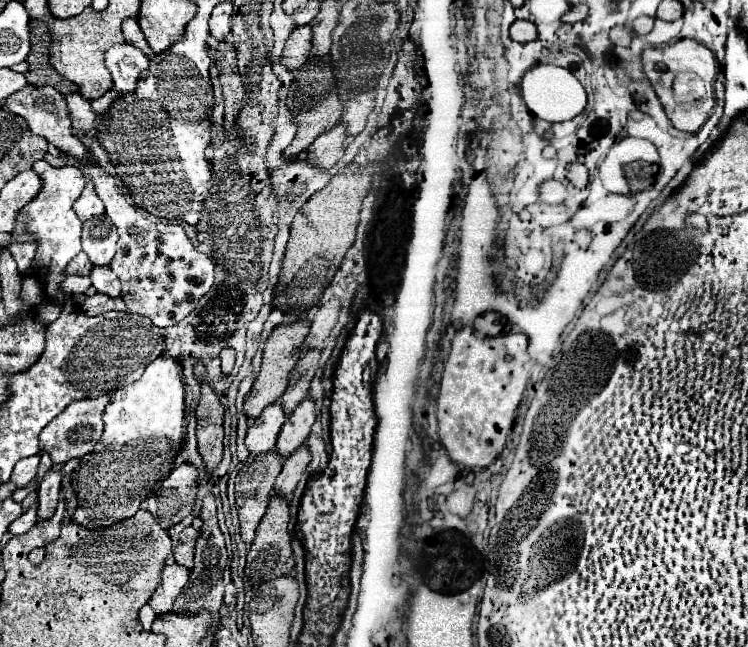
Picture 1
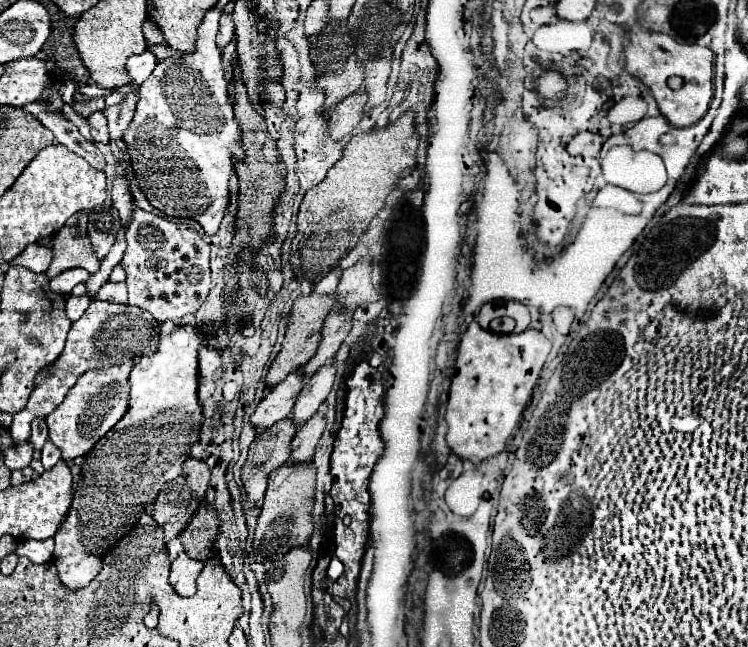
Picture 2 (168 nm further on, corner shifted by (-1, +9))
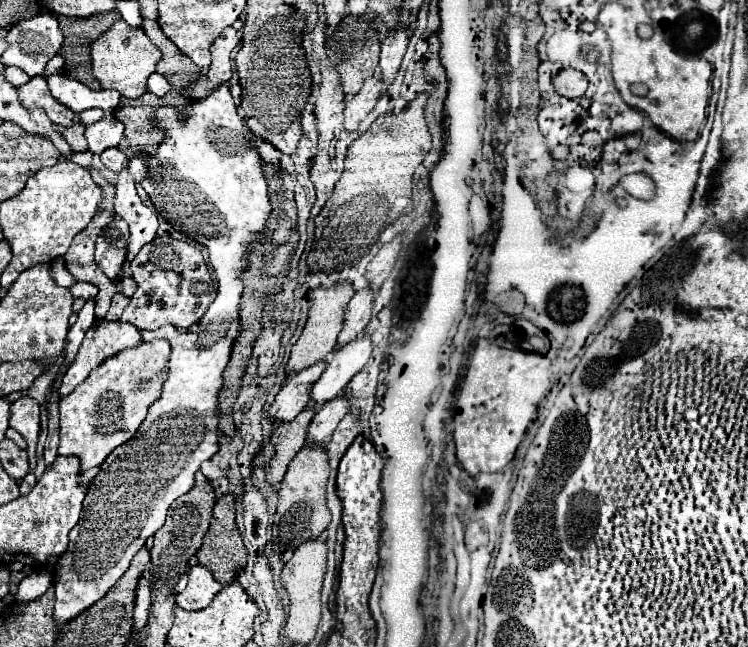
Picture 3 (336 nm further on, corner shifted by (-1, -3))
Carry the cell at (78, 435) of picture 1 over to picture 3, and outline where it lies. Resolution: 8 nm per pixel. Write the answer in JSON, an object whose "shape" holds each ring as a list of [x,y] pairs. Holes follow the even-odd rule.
{"shape":[[[152,340],[126,348],[94,368],[86,382],[60,400],[58,454],[78,456],[82,470],[88,470],[100,466],[114,448],[128,442],[146,418],[150,404],[160,396],[166,380],[166,360],[170,360],[170,342]]]}

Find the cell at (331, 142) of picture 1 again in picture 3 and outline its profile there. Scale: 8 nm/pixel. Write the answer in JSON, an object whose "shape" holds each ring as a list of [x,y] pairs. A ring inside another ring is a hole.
{"shape":[[[374,74],[374,76],[370,76],[364,82],[362,90],[356,96],[352,96],[348,100],[348,104],[346,104],[346,110],[344,110],[344,118],[346,118],[344,120],[344,126],[346,126],[348,132],[352,132],[352,130],[358,128],[358,124],[374,108],[374,104],[380,98],[380,94],[382,94],[382,76]]]}

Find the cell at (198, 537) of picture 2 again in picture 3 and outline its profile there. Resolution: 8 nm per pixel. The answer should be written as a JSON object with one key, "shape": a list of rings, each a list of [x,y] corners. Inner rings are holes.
{"shape":[[[226,494],[222,498],[218,498],[216,506],[214,506],[214,516],[212,516],[212,524],[204,536],[204,544],[202,548],[198,550],[196,554],[198,562],[202,566],[206,566],[214,578],[220,582],[220,584],[232,584],[234,578],[238,576],[238,572],[246,566],[246,560],[248,560],[248,552],[244,548],[244,542],[242,542],[242,536],[240,536],[240,530],[236,526],[236,502],[234,502],[234,494]]]}

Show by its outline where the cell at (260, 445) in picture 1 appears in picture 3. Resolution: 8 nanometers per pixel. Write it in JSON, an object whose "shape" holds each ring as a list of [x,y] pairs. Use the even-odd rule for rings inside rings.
{"shape":[[[320,360],[288,378],[288,382],[278,392],[268,416],[274,420],[294,420],[310,402],[310,388],[316,384],[326,368],[326,362]]]}

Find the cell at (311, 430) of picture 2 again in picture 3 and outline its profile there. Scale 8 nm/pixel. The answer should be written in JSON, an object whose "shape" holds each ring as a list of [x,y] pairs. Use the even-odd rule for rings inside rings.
{"shape":[[[344,392],[340,396],[336,396],[334,400],[328,400],[326,404],[322,404],[322,408],[318,408],[318,412],[308,428],[308,442],[328,444],[332,440],[332,434],[334,434],[338,422],[348,414],[348,410],[350,410],[350,400],[346,398]]]}

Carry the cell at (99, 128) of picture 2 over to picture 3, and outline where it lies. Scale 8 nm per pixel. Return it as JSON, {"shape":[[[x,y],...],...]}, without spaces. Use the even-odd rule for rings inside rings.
{"shape":[[[108,148],[108,150],[104,150],[104,152],[100,154],[100,160],[102,160],[102,164],[104,164],[108,170],[112,170],[112,172],[120,172],[120,170],[124,170],[126,164],[128,164],[126,154],[120,152],[118,148]]]}

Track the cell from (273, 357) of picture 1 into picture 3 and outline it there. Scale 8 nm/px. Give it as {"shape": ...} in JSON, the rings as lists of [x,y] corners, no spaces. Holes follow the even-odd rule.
{"shape":[[[340,282],[340,284],[332,284],[332,286],[320,286],[314,290],[314,304],[308,312],[308,322],[298,338],[298,342],[292,346],[290,352],[290,360],[286,364],[286,374],[290,372],[298,372],[304,370],[312,364],[316,364],[318,360],[324,360],[336,346],[336,338],[342,330],[344,324],[344,314],[346,314],[346,304],[350,302],[350,298],[354,296],[354,286],[350,282]]]}

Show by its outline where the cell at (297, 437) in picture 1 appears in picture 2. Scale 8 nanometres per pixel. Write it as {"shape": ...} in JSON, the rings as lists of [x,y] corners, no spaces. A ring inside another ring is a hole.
{"shape":[[[324,366],[304,382],[302,392],[292,410],[294,426],[302,426],[306,420],[310,420],[316,414],[318,406],[326,400],[328,392],[334,384],[334,374],[336,374],[334,366]]]}

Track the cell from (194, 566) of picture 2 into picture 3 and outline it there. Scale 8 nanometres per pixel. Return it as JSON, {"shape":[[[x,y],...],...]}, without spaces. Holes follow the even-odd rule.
{"shape":[[[192,566],[188,572],[188,586],[186,590],[182,590],[176,596],[176,602],[180,608],[184,610],[202,610],[206,606],[210,606],[210,602],[214,600],[214,596],[222,590],[222,584],[214,580],[212,572],[208,572],[208,568],[204,566]]]}

